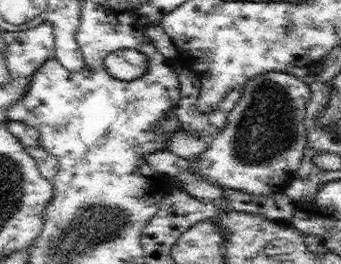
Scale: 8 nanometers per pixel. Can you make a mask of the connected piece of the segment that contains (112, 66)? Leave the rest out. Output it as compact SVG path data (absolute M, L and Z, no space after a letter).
M115 51L105 57L105 71L119 81L135 81L145 75L147 55L139 51Z

